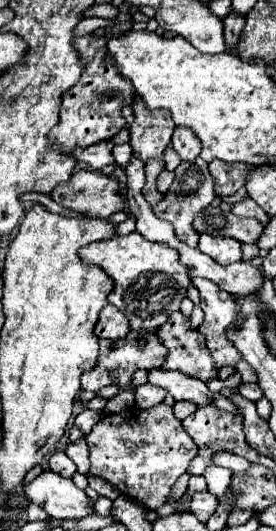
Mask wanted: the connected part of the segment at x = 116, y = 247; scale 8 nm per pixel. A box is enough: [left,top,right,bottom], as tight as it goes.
[80,232,190,330]

